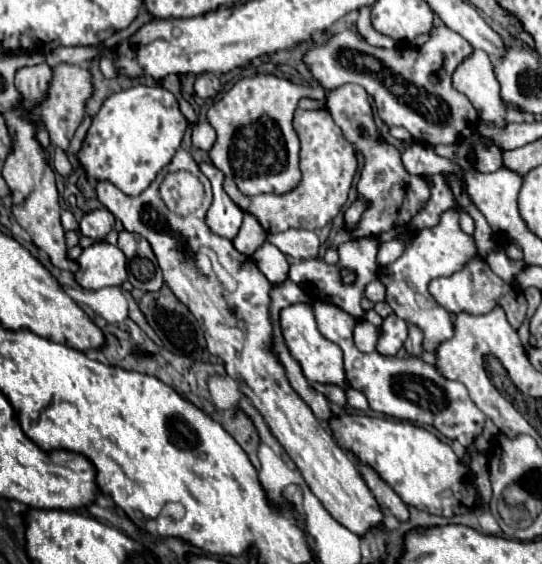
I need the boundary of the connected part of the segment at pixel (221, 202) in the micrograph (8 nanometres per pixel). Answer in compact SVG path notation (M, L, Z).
M199 164L213 186L213 204L207 212L207 226L223 238L233 240L241 228L243 210L223 190L223 174L213 164Z

